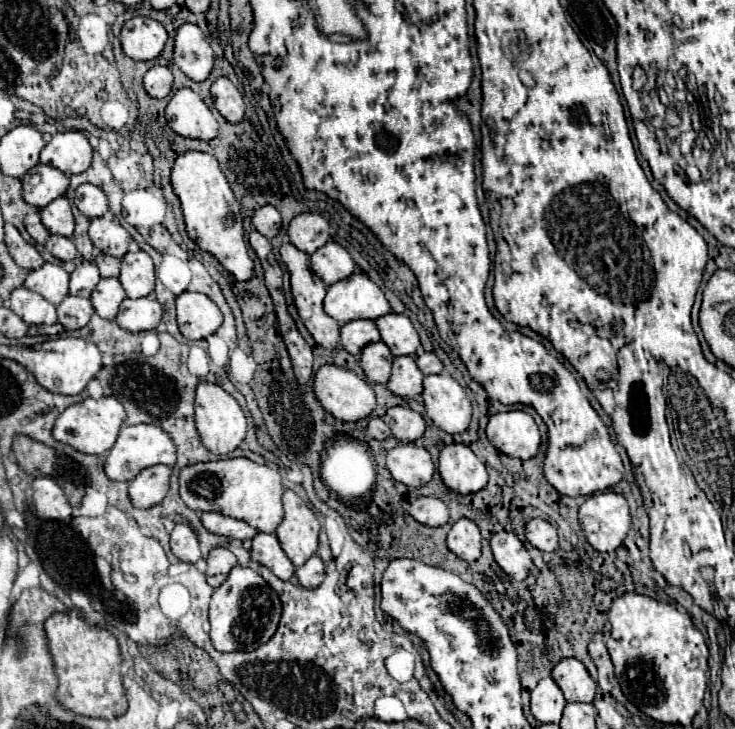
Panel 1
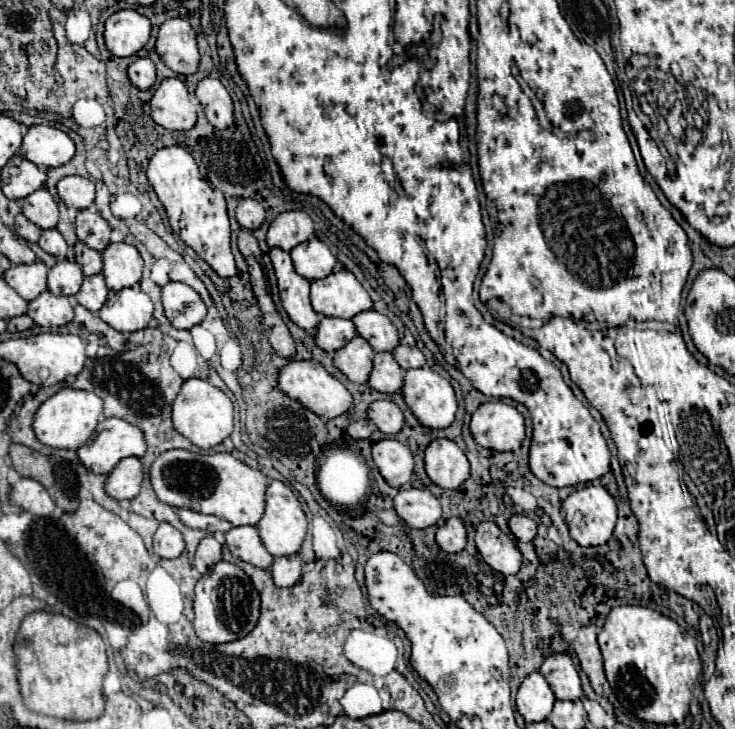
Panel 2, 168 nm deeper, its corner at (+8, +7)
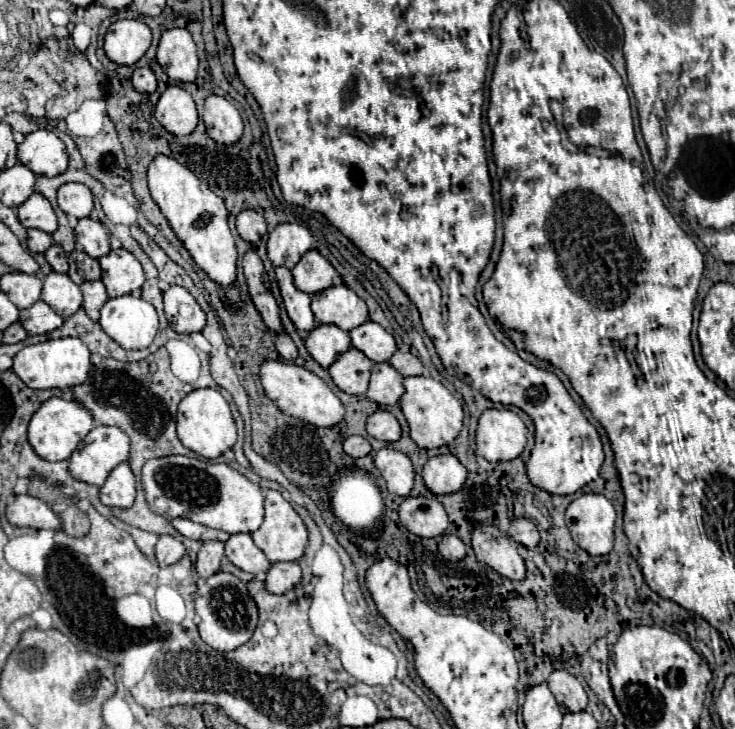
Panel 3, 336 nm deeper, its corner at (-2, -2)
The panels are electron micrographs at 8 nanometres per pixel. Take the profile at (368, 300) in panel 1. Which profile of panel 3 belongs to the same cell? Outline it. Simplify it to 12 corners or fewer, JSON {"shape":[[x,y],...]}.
{"shape":[[346,285],[310,299],[316,323],[352,331],[368,321],[366,303]]}

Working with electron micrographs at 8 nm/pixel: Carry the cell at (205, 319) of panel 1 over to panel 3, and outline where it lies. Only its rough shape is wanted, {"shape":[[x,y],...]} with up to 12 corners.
{"shape":[[180,285],[164,291],[176,333],[202,331],[204,311]]}

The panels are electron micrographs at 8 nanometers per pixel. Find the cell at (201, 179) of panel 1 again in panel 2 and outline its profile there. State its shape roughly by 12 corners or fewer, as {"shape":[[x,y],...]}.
{"shape":[[182,146],[160,148],[148,180],[172,230],[218,276],[234,276],[220,190]]}

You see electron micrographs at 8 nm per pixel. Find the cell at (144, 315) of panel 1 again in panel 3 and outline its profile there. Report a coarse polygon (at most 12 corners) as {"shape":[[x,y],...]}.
{"shape":[[132,293],[108,299],[98,323],[126,351],[158,333],[154,307]]}

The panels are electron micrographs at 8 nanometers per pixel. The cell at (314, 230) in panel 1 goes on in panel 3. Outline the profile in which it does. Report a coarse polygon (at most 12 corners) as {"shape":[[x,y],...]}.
{"shape":[[280,223],[266,243],[274,267],[292,269],[310,249],[312,233]]}

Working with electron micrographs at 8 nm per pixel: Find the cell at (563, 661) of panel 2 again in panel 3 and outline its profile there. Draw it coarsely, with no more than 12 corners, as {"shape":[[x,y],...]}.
{"shape":[[568,671],[546,683],[562,713],[586,709],[586,691]]}

